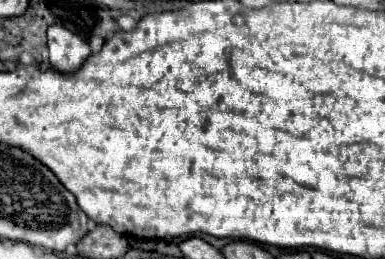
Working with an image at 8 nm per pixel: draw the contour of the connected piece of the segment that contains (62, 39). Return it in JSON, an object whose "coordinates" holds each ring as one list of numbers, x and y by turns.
{"coordinates":[[58,24,47,29,47,48,50,52,50,68,62,74,76,72,92,54,88,42]]}

